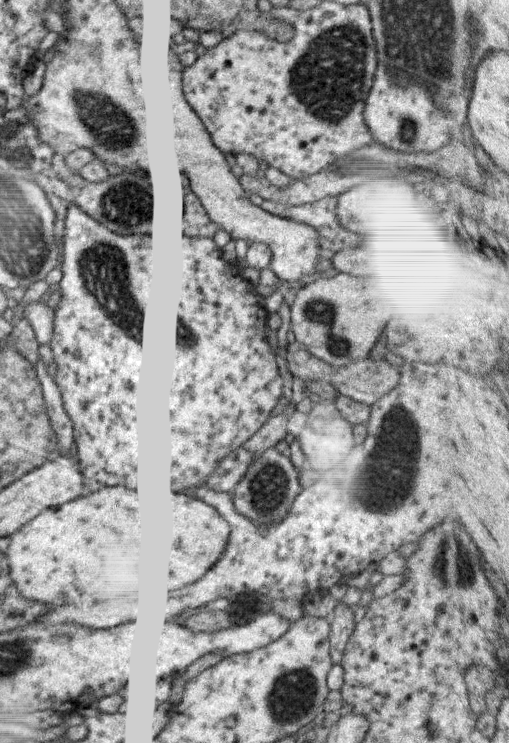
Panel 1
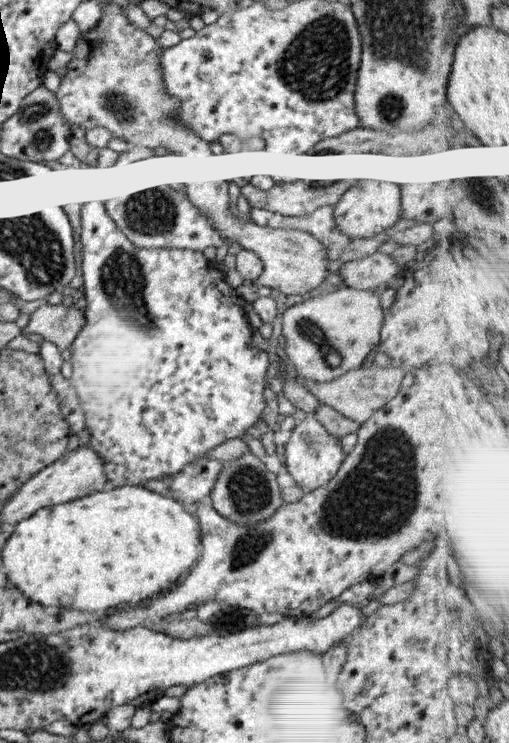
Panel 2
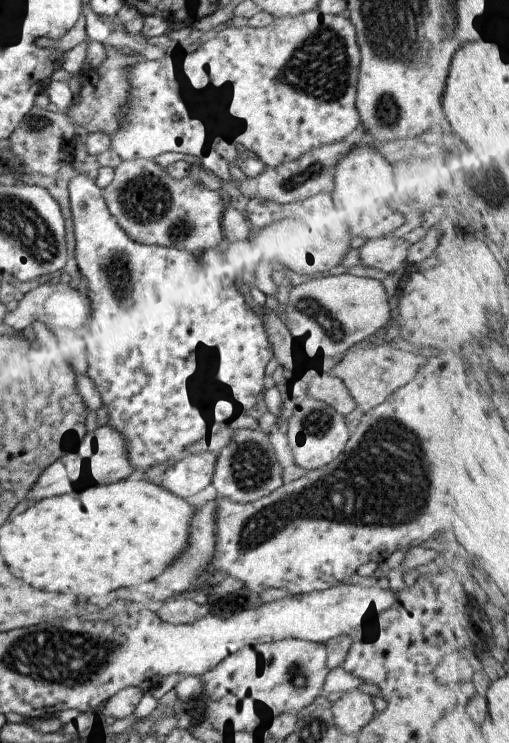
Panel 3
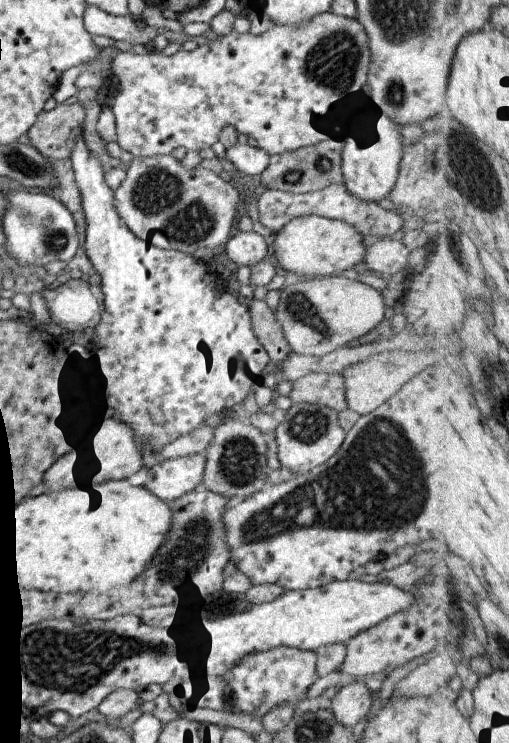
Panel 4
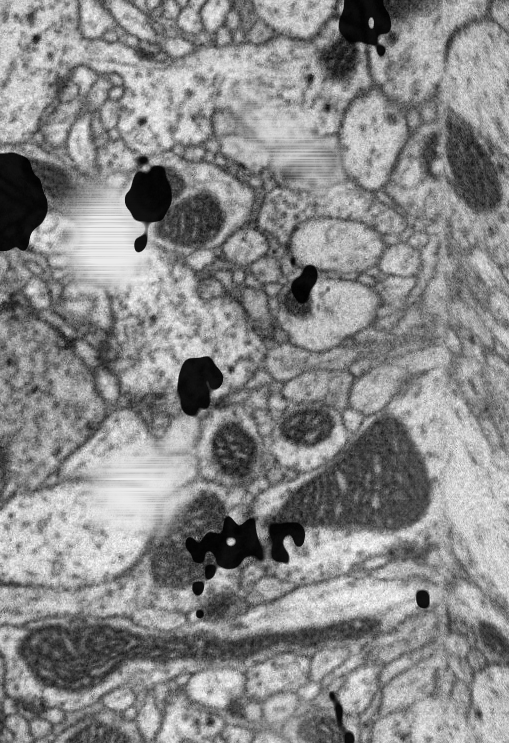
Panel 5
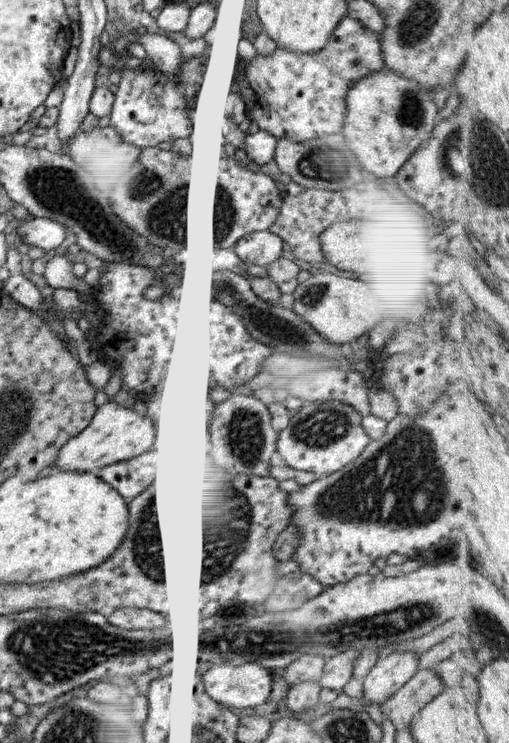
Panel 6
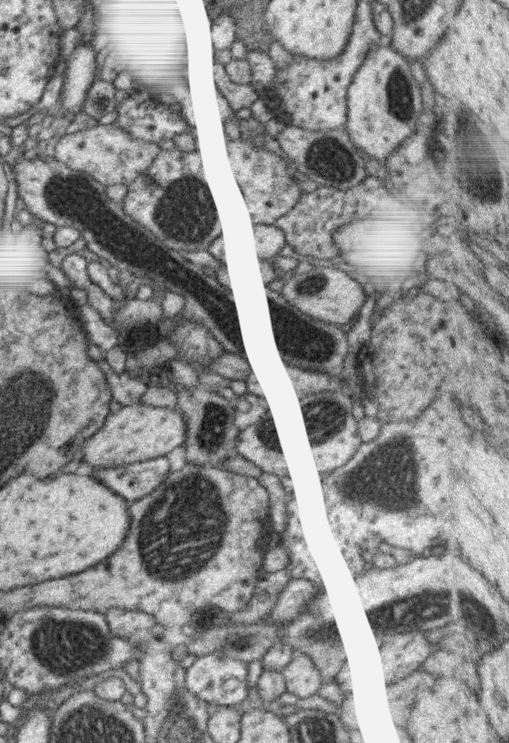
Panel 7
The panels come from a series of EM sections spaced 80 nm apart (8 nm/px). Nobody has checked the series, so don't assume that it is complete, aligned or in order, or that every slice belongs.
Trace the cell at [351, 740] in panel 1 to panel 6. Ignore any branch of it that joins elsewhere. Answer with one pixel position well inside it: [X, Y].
[389, 674]

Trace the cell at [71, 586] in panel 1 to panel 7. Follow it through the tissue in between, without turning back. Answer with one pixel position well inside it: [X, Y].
[34, 530]

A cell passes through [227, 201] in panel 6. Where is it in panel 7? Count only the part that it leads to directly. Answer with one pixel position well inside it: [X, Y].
[185, 200]

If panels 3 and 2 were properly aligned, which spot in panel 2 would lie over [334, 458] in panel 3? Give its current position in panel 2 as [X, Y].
[330, 479]

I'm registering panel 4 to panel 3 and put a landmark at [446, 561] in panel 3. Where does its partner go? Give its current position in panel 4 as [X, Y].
[439, 564]

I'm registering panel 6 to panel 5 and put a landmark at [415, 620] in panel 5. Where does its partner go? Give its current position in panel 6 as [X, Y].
[431, 621]

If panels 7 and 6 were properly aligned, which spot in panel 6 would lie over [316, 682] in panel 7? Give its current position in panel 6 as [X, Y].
[351, 680]

